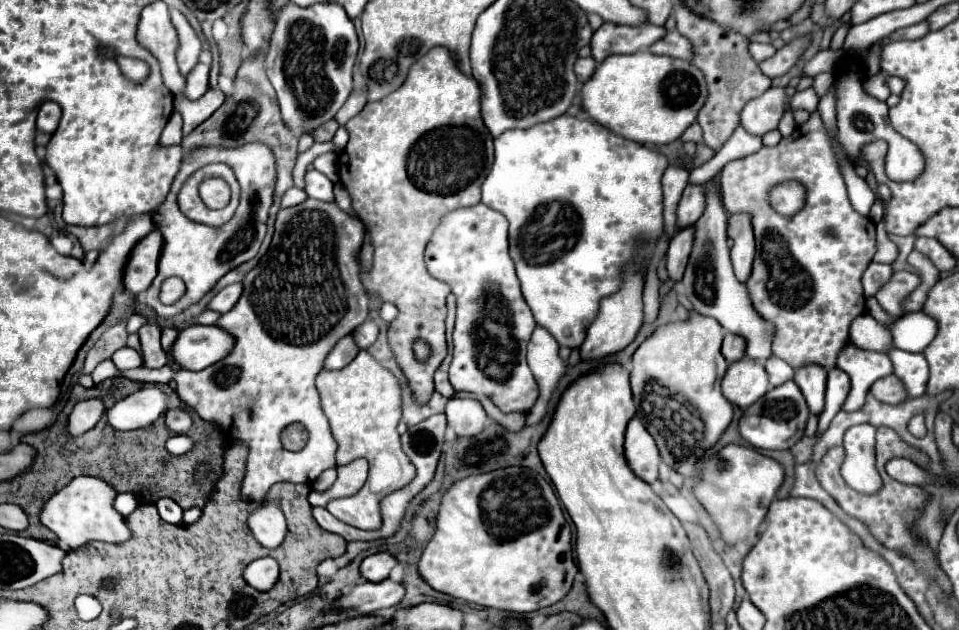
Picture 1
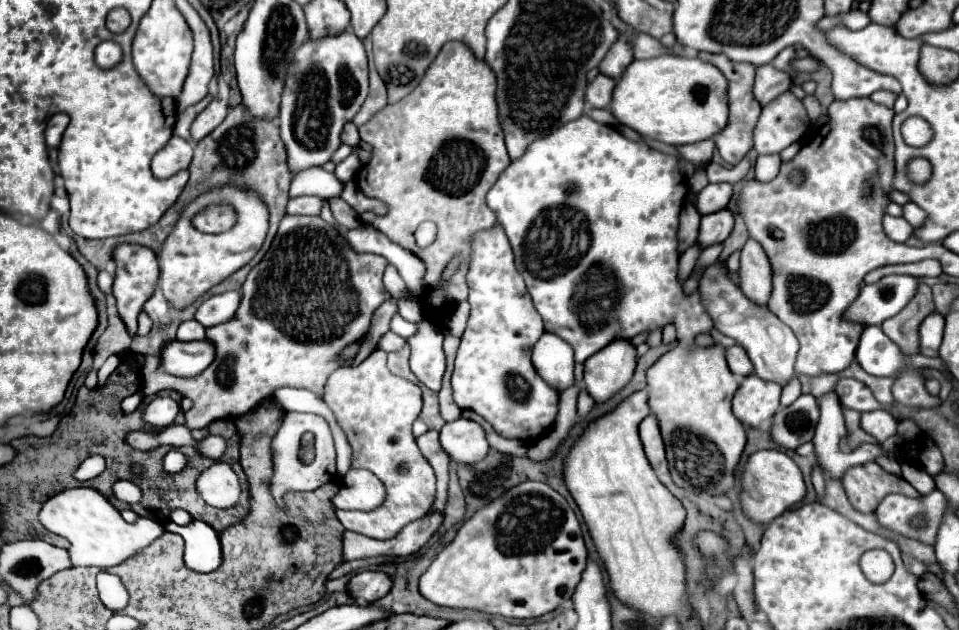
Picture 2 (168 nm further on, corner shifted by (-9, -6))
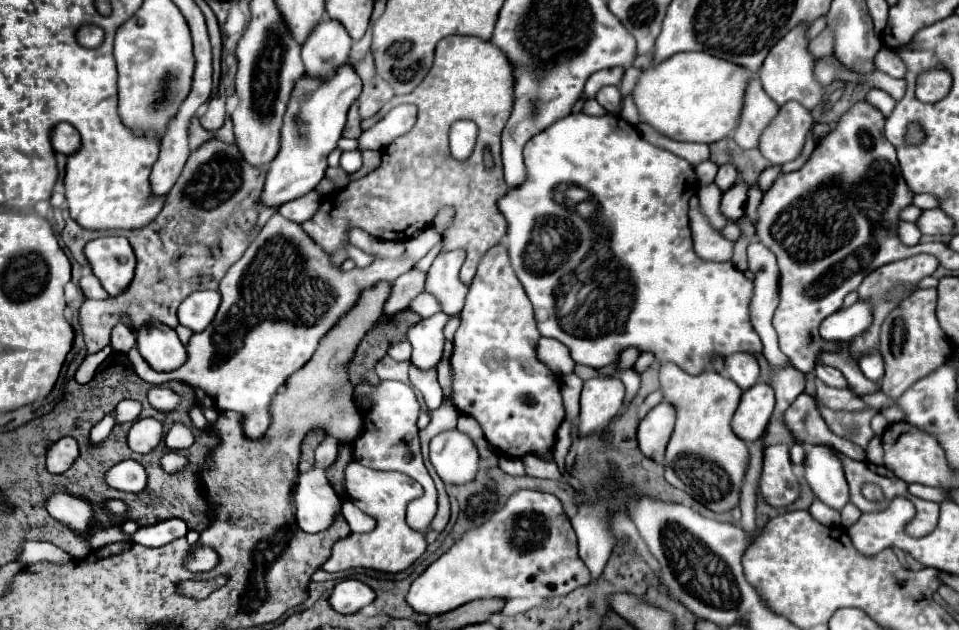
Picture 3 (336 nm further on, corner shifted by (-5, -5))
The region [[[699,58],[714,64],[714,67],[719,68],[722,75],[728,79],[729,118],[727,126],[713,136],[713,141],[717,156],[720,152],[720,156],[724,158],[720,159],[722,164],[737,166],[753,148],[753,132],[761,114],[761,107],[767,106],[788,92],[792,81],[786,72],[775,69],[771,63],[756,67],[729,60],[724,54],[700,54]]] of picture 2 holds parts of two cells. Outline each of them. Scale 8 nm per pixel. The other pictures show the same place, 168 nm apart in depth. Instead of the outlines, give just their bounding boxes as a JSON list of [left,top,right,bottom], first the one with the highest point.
[[699,54,761,166],[753,64,792,107]]

